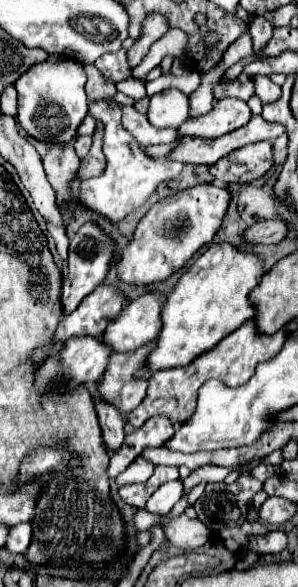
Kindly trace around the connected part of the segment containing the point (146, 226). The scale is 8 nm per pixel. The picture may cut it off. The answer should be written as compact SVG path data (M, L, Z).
M199 184L181 190L157 204L139 222L133 240L123 250L117 262L117 272L123 282L129 284L153 284L169 278L173 272L181 270L183 264L203 246L209 244L219 230L227 206L231 202L229 188L217 188L215 184Z

